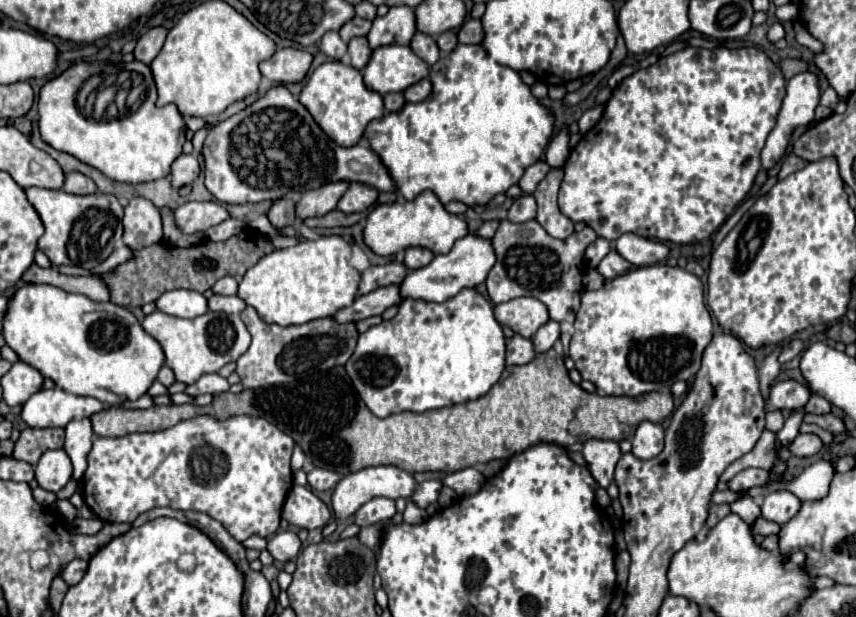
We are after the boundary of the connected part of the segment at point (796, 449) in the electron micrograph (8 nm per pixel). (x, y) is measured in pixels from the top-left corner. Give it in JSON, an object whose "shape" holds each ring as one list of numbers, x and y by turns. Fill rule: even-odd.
{"shape":[[798,434,798,438,792,442,790,446,790,452,792,456,798,456,798,458,808,458,808,456,814,456,822,450,824,442,820,436,816,434]]}

